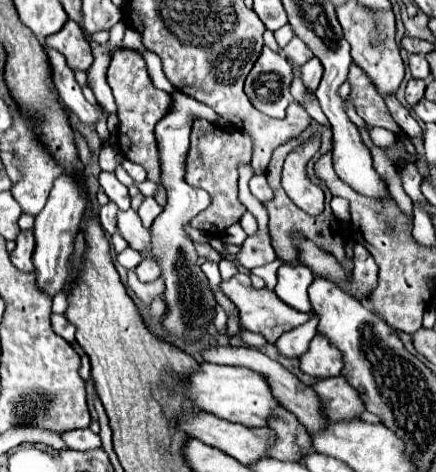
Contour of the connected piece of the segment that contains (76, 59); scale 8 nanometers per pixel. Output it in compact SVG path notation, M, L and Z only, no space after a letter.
M68 19L58 33L48 35L44 45L50 47L50 49L56 49L58 53L62 53L66 57L70 69L88 71L88 67L92 65L90 45L88 45L80 25L72 19Z

